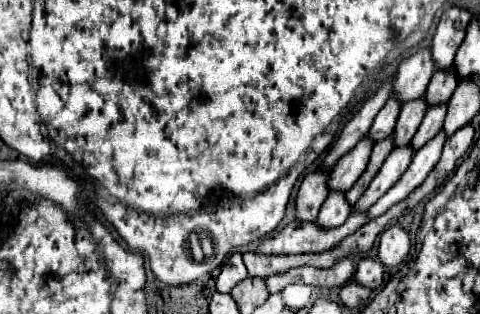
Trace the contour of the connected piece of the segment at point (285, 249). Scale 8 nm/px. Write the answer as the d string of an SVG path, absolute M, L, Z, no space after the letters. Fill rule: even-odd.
M352 212L348 220L338 228L316 228L316 222L294 220L282 228L282 232L264 240L256 252L262 254L304 254L322 252L356 232L368 222L368 212Z

